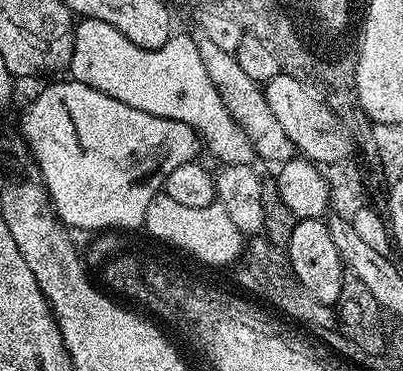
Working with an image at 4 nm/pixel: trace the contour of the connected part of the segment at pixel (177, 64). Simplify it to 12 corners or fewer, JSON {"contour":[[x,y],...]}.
{"contour":[[74,28],[71,79],[186,122],[221,165],[252,144],[210,82],[195,39],[130,42]]}

